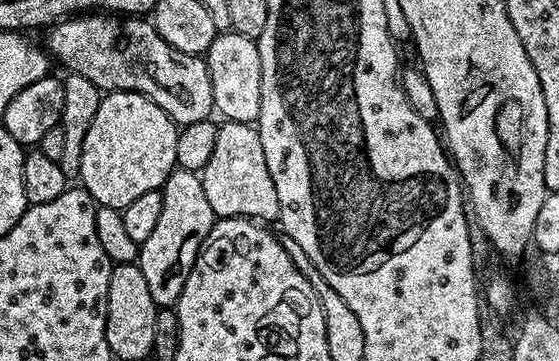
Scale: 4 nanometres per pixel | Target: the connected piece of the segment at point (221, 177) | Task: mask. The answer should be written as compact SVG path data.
M225 120L215 134L215 150L211 150L211 158L199 175L203 182L203 194L207 194L214 217L245 216L258 222L278 219L279 194L275 191L275 182L271 182L263 142L253 124Z

